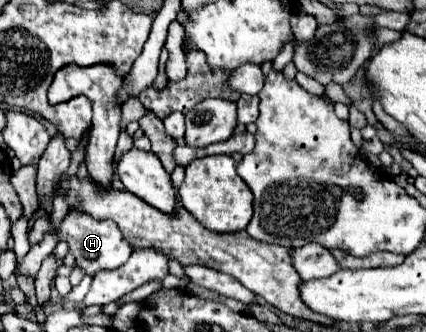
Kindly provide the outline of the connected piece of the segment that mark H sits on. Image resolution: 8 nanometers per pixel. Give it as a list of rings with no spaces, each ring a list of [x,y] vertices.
[[[74,208],[68,210],[68,214],[64,216],[64,220],[60,222],[58,228],[54,228],[50,216],[38,214],[34,218],[34,226],[28,232],[28,242],[38,244],[46,234],[54,234],[58,240],[68,242],[68,252],[74,256],[76,266],[82,268],[86,276],[94,276],[98,270],[114,270],[118,266],[122,266],[128,260],[128,256],[132,254],[132,246],[122,238],[122,232],[118,230],[118,226],[114,226],[114,222],[94,220]]]

